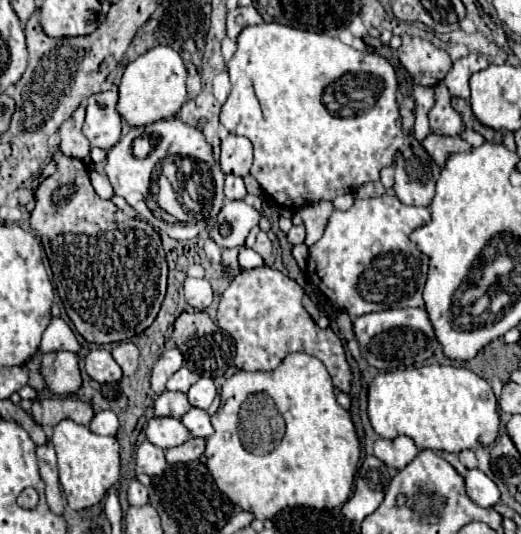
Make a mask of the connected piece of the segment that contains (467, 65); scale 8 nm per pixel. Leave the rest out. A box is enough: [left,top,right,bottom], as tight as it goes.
[444,53,490,99]

